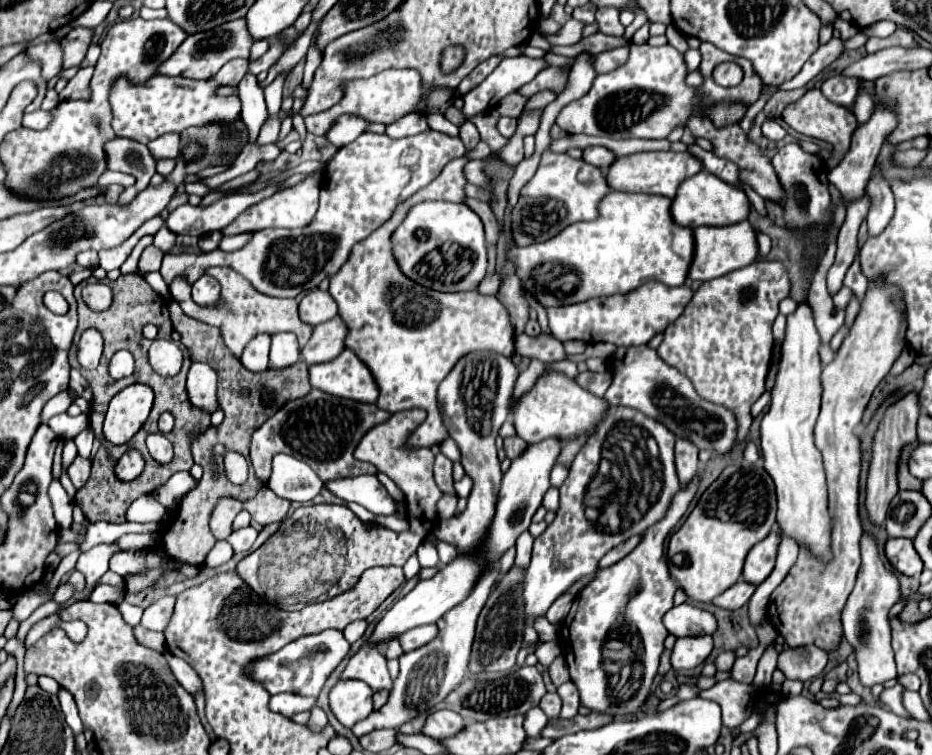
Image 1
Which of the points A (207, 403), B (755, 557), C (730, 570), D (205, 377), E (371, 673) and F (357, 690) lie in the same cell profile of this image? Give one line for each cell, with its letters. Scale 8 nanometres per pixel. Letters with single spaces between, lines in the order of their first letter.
A D
B
C
E
F

